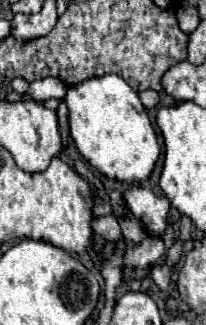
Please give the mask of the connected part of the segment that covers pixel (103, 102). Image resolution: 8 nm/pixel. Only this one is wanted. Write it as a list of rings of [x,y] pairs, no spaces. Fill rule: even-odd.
[[[106,74],[70,86],[64,102],[68,104],[70,114],[70,136],[74,138],[78,152],[96,170],[126,184],[140,184],[152,174],[160,156],[158,138],[138,94],[122,76]]]

